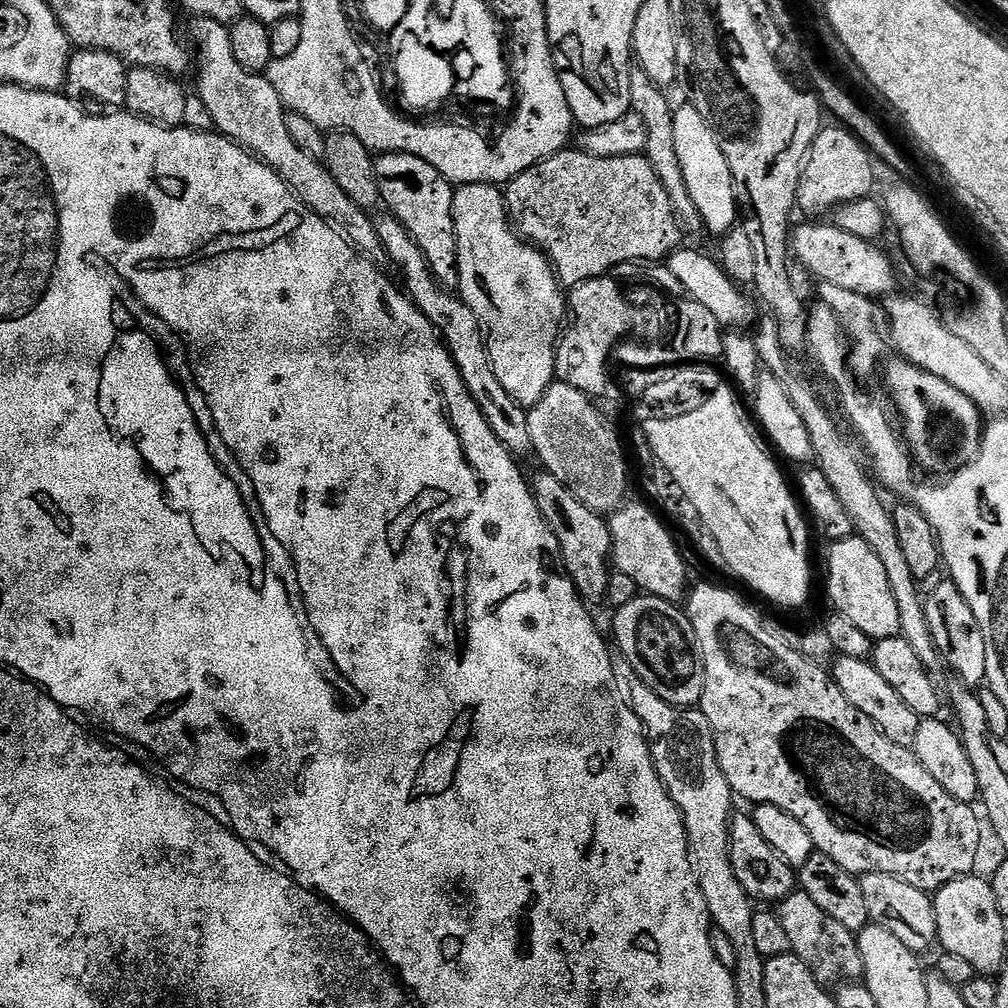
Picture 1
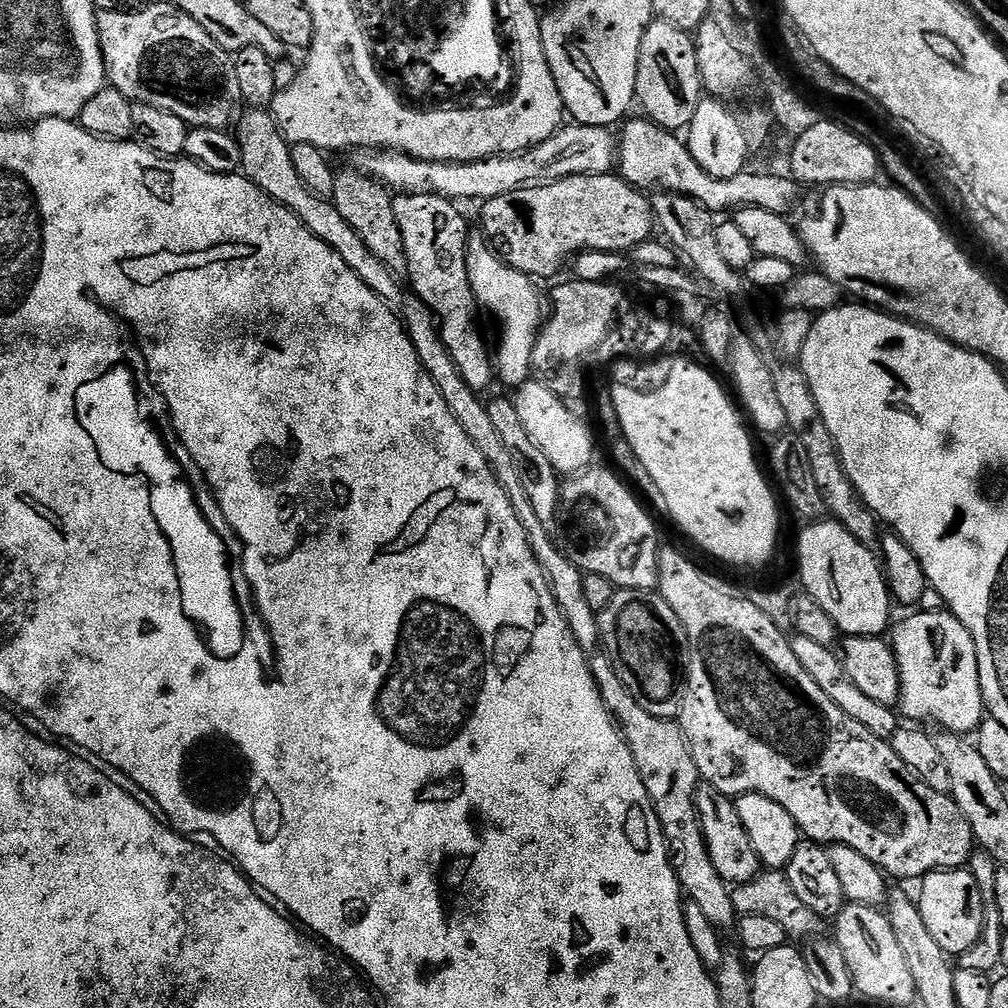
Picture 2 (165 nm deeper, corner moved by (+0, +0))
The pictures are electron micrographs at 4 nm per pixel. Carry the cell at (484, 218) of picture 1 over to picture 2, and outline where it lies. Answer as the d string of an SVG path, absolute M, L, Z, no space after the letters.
M480 234L468 237L466 270L470 286L476 295L476 303L487 315L489 312L500 323L500 349L497 352L495 349L494 352L494 368L498 373L499 383L501 380L509 390L518 389L533 379L532 355L536 337L542 329L540 296L535 288L537 285L533 277L514 270L507 262L501 260L493 252L491 244Z

